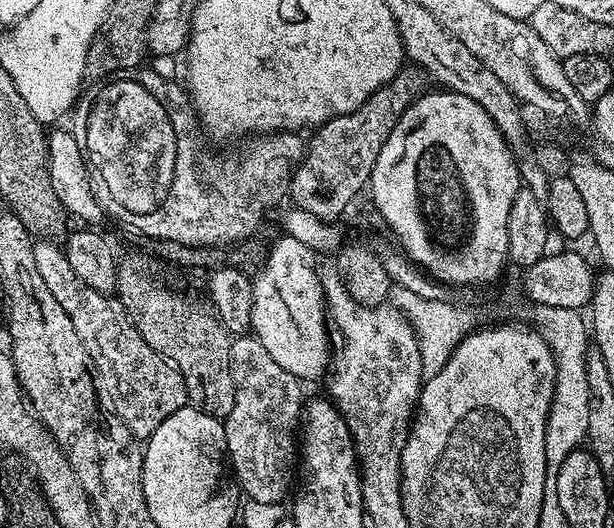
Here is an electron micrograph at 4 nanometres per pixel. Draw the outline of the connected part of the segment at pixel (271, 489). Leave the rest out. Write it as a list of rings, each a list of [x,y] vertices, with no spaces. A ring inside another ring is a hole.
[[[250,333],[231,338],[228,365],[232,369],[234,400],[232,413],[224,422],[233,478],[249,502],[282,503],[296,479],[296,432],[304,406],[303,384],[288,369],[276,365],[268,349]]]

